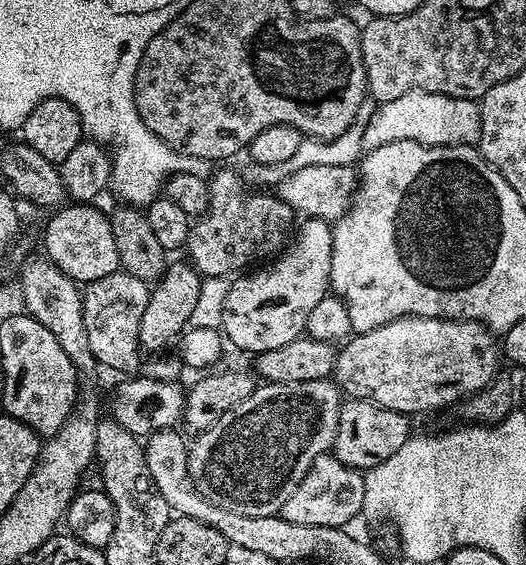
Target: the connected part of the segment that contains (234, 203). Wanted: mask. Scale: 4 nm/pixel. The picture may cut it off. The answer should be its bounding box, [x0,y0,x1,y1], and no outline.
[186,170,294,278]

